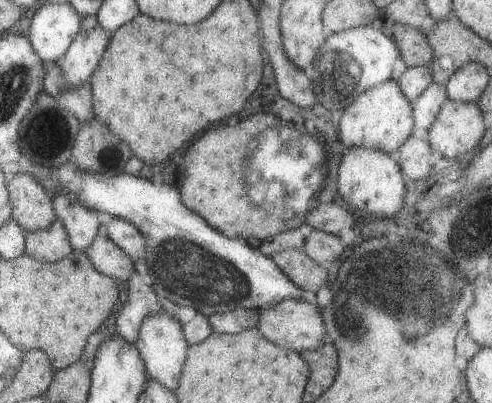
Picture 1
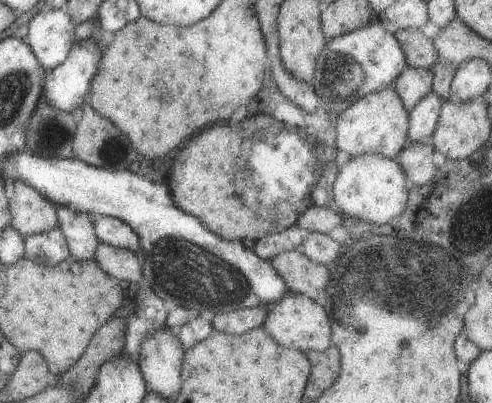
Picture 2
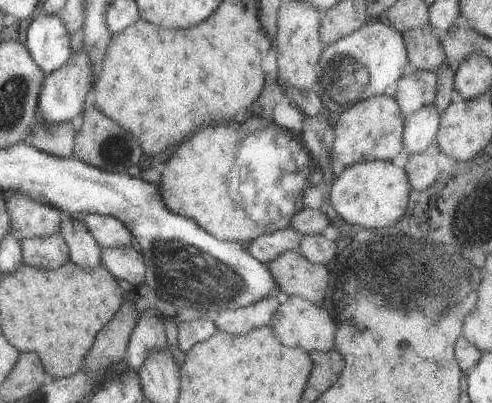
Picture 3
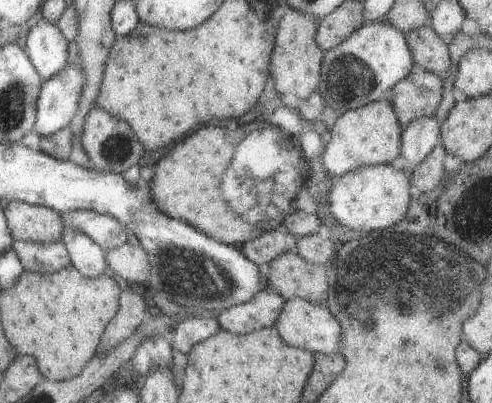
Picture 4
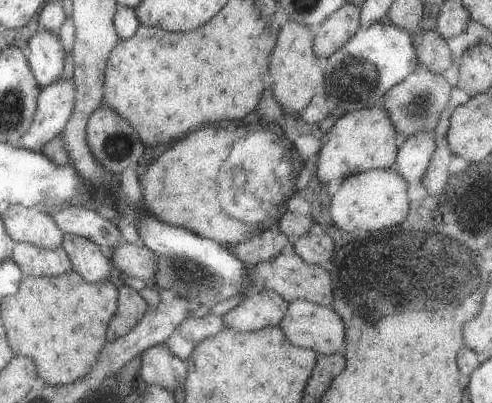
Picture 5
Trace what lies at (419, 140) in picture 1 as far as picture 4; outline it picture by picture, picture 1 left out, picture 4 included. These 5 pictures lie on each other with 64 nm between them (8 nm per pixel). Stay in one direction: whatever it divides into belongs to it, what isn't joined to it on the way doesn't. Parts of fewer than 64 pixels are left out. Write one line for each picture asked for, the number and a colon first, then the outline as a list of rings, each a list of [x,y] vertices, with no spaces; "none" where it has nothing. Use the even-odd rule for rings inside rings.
2: [[[431,142],[407,144],[401,148],[401,152],[395,156],[395,160],[399,160],[397,164],[403,168],[403,172],[407,176],[407,184],[425,186],[433,180],[433,174],[437,170],[431,160],[433,152],[435,152],[435,148]]]
3: [[[431,144],[423,154],[415,154],[409,156],[405,162],[405,174],[407,174],[407,182],[409,188],[413,192],[419,190],[427,190],[429,186],[433,186],[433,182],[439,178],[439,148],[435,144]]]
4: [[[435,146],[425,160],[421,160],[421,164],[417,164],[411,172],[411,184],[417,186],[423,194],[427,190],[433,190],[441,180],[445,180],[445,168],[443,168],[443,160],[445,160],[445,150],[443,146]]]

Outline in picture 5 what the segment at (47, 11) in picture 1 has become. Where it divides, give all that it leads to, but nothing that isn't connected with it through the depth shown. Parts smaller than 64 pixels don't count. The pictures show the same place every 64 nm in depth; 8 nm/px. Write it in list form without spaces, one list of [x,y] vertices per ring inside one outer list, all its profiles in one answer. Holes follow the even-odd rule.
[[[37,30],[27,40],[27,50],[27,64],[39,88],[45,88],[61,78],[63,60],[67,58],[67,52],[55,32]]]

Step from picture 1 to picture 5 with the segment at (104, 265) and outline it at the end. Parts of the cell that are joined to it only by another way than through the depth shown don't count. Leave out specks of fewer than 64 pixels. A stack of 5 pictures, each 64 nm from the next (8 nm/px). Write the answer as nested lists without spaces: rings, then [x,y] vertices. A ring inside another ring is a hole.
[[[123,242],[113,250],[109,260],[121,274],[139,278],[147,284],[151,284],[151,278],[155,276],[155,254],[141,244]]]

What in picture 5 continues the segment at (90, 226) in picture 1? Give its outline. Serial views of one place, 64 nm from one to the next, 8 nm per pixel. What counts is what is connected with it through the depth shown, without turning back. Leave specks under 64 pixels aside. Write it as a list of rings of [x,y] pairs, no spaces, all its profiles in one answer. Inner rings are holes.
[[[63,234],[61,248],[71,260],[71,270],[77,272],[87,284],[95,284],[109,278],[113,264],[91,240],[73,234]]]

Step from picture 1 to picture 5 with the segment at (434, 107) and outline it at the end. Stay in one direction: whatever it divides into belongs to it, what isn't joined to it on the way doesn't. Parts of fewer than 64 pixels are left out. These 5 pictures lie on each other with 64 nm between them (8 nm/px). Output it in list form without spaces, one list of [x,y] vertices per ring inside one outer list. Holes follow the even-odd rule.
[[[417,132],[399,146],[399,152],[389,170],[397,172],[397,176],[401,176],[407,186],[421,184],[435,148],[435,132]]]

